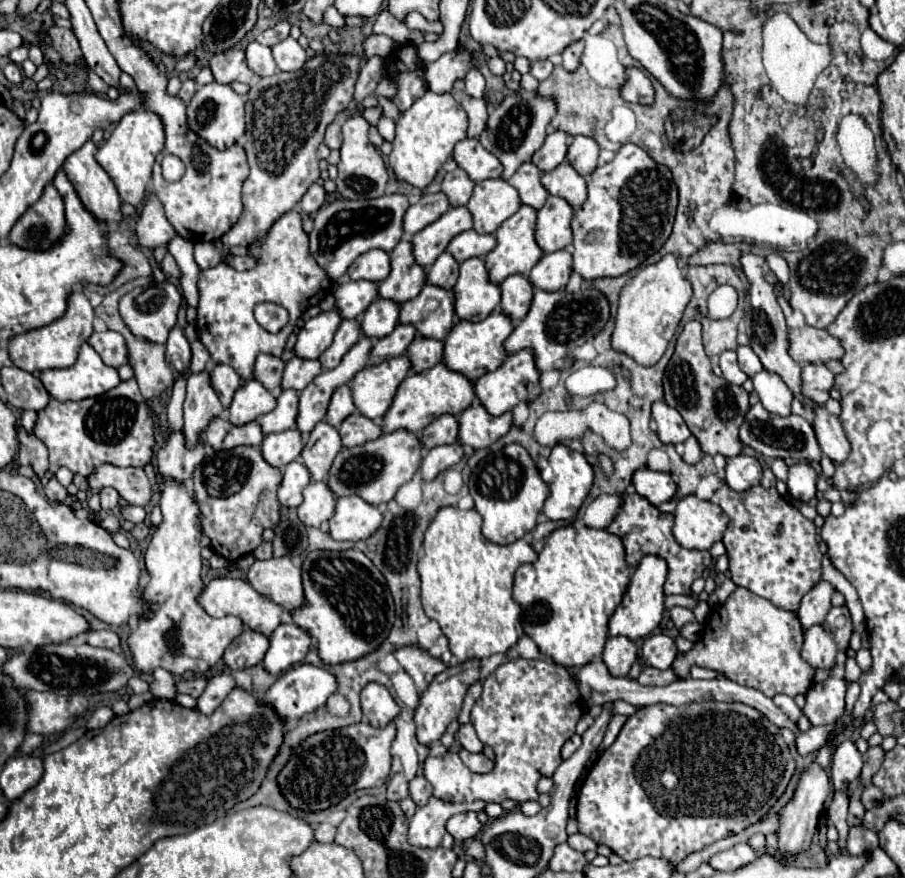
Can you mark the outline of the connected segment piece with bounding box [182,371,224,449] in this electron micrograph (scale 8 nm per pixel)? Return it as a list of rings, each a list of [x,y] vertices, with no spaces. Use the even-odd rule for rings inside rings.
[[[204,371],[188,377],[184,399],[184,429],[182,429],[186,447],[194,449],[200,443],[206,425],[214,417],[222,417],[222,413],[224,409],[216,391],[210,385],[210,377]]]

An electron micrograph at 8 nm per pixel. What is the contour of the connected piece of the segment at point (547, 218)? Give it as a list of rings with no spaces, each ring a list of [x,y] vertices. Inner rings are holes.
[[[548,197],[546,205],[538,211],[536,219],[536,241],[544,253],[566,249],[572,243],[570,231],[572,207],[560,197]]]

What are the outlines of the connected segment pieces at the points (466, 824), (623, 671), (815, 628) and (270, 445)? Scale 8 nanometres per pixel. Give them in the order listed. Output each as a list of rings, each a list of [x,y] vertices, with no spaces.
[[[466,811],[450,817],[446,823],[446,831],[458,841],[466,841],[466,839],[474,839],[482,831],[482,823],[478,821],[474,811]]]
[[[610,637],[604,645],[602,659],[614,677],[626,677],[636,661],[636,645],[626,637]]]
[[[812,625],[804,631],[802,657],[816,669],[832,669],[836,663],[836,645],[822,625]]]
[[[288,429],[282,433],[264,435],[260,451],[270,465],[274,465],[276,469],[284,469],[290,461],[294,461],[300,455],[302,447],[302,435],[296,429]]]

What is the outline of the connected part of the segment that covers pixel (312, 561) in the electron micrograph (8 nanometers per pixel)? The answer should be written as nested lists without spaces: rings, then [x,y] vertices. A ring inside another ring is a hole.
[[[356,549],[348,551],[310,551],[302,567],[306,603],[292,613],[298,627],[306,629],[310,637],[318,639],[318,655],[324,665],[340,665],[346,661],[356,661],[366,653],[374,653],[388,637],[394,625],[394,601],[390,589],[386,589],[386,579],[374,567],[374,563]]]

